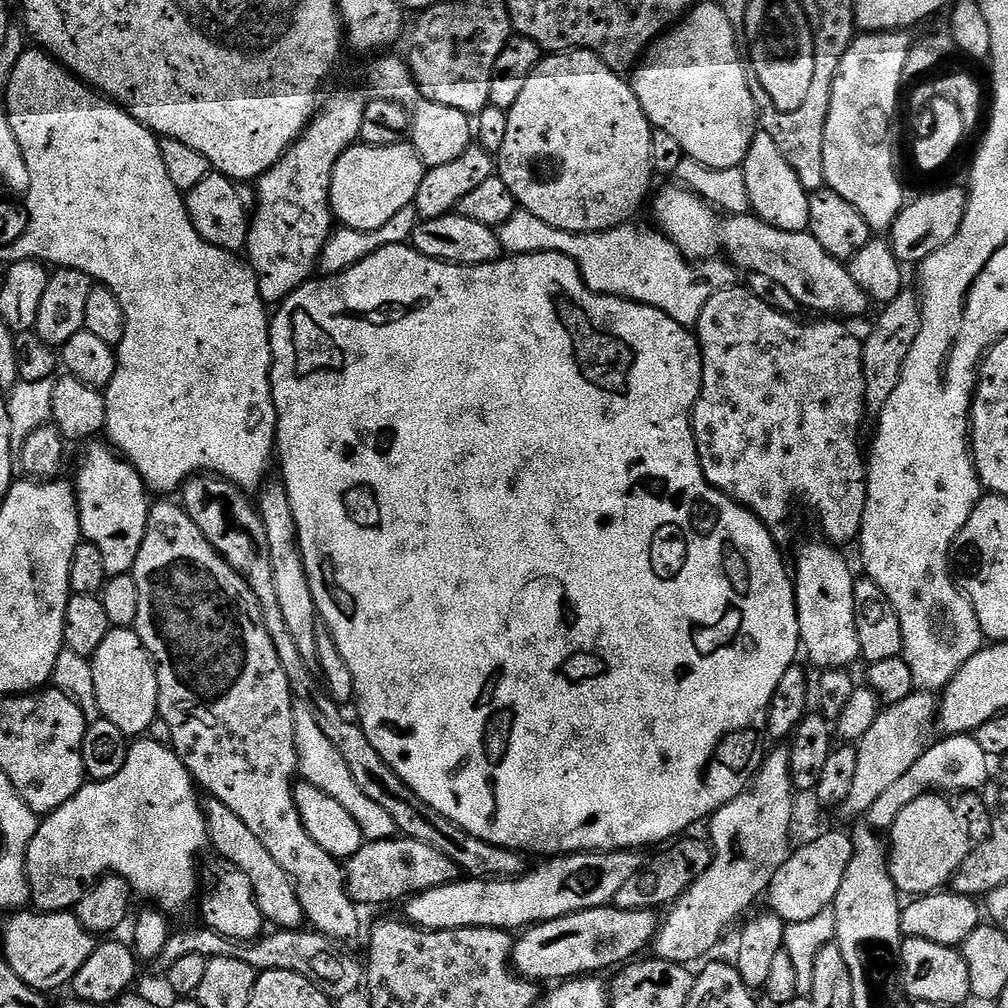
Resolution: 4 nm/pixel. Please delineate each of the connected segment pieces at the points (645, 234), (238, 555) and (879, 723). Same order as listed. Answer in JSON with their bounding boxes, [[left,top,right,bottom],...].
[[498,210,737,329],[182,474,526,878],[838,690,938,817]]

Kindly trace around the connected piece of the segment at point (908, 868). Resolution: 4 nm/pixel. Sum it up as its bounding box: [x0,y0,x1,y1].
[888,794,974,898]

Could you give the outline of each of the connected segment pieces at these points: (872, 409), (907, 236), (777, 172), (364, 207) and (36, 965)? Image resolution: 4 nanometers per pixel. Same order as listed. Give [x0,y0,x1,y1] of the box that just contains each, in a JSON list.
[[863,290,920,414],[890,188,968,266],[742,130,810,232],[330,143,425,230],[3,910,96,994]]

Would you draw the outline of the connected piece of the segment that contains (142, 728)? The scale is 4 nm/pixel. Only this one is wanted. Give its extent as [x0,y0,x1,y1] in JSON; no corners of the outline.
[90,628,160,737]

